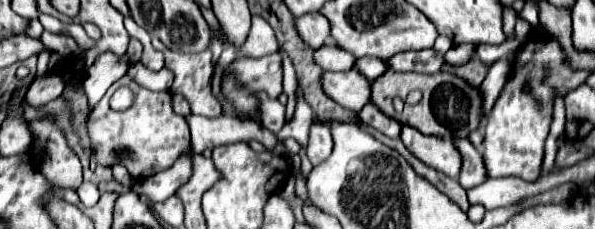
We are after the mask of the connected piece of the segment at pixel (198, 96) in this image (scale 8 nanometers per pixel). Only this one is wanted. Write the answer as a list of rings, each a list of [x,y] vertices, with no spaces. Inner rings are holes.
[[[153,37],[153,47],[163,51],[165,67],[175,73],[173,93],[181,93],[187,101],[191,113],[203,117],[217,117],[221,115],[221,103],[211,91],[211,73],[213,73],[213,55],[211,49],[185,55],[167,49],[157,37]]]

